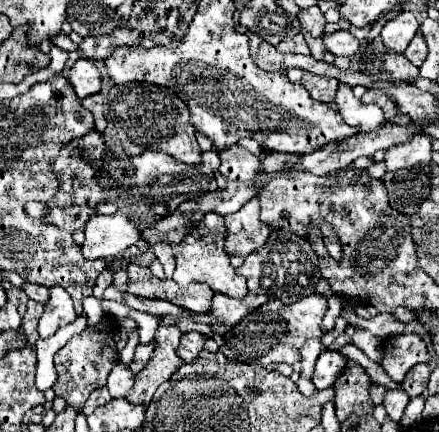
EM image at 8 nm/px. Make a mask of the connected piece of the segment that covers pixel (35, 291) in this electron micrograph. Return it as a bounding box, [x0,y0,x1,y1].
[21,284,49,304]

